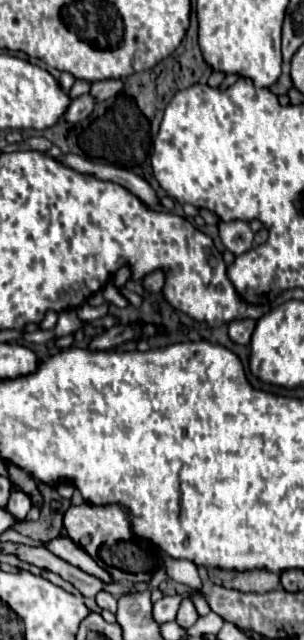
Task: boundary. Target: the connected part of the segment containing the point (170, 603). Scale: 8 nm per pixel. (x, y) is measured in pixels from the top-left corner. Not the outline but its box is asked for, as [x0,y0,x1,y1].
[154,596,180,624]

